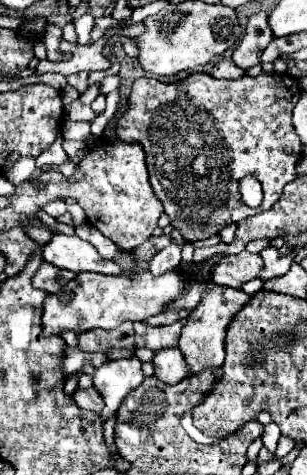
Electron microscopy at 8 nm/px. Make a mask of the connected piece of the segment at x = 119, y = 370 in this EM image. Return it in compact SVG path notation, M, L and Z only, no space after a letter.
M133 358L113 360L99 366L93 374L93 386L103 396L105 406L101 410L101 422L107 422L123 402L123 398L143 382L141 362Z

